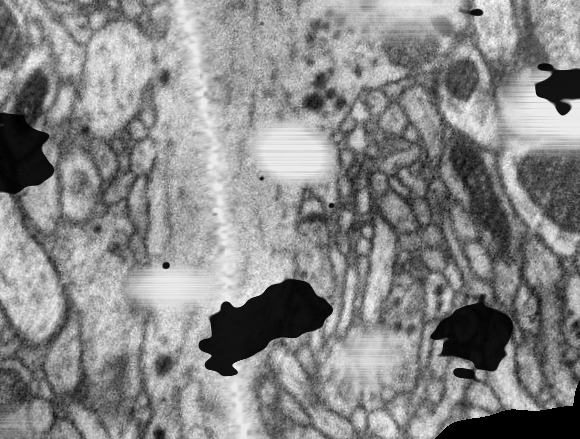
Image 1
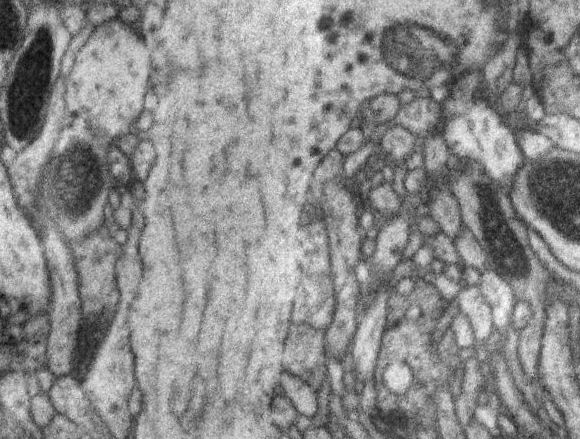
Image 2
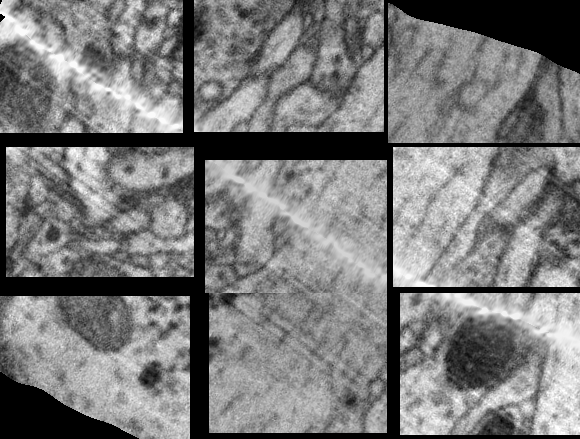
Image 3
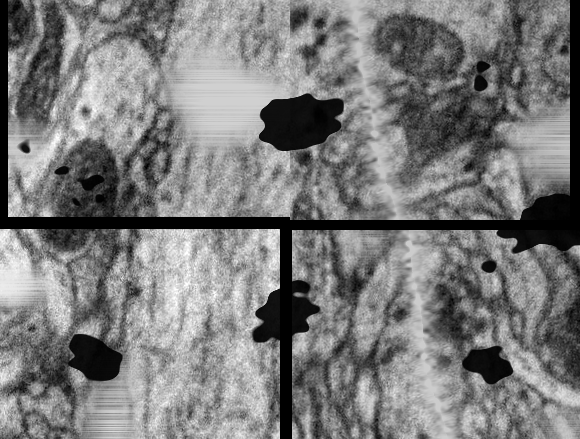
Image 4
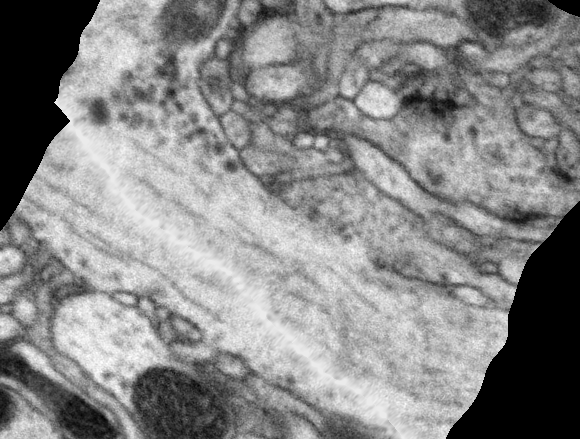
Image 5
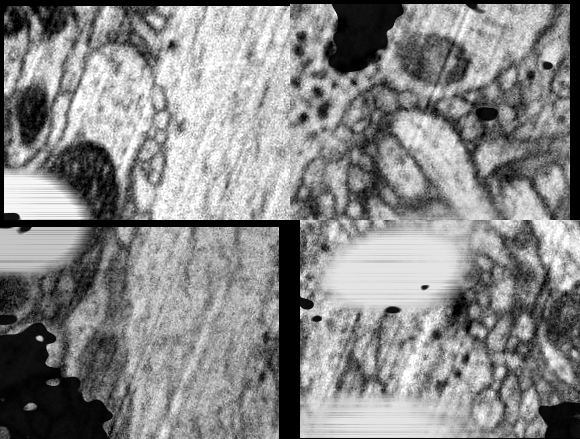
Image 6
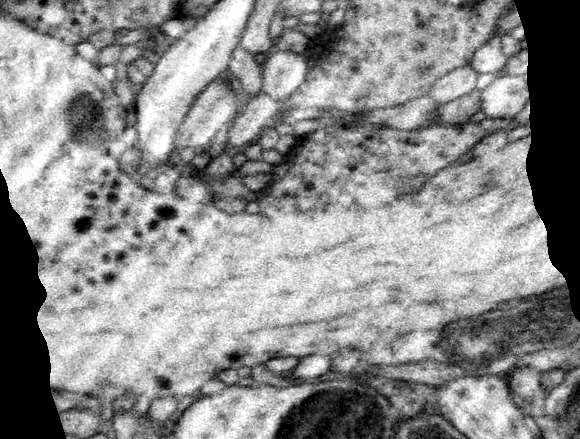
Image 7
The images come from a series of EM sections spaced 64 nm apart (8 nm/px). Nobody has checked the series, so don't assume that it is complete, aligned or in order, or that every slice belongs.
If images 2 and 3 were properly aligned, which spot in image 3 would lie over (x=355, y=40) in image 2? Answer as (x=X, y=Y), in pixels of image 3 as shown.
(x=151, y=354)

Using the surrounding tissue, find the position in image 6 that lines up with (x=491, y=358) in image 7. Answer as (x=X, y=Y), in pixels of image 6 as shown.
(x=83, y=373)

